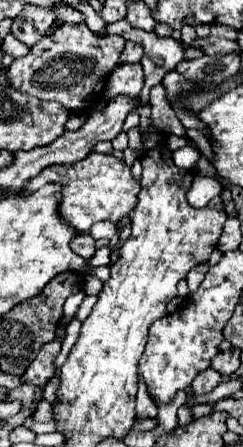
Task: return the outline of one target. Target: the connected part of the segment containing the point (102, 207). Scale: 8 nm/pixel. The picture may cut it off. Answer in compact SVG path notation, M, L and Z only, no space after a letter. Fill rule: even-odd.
M95 151L73 165L49 165L37 177L33 177L23 191L33 193L45 183L63 183L63 199L59 209L61 217L81 233L87 233L95 223L101 221L119 223L135 209L139 201L137 195L141 191L141 183L131 175L131 167L123 159Z

